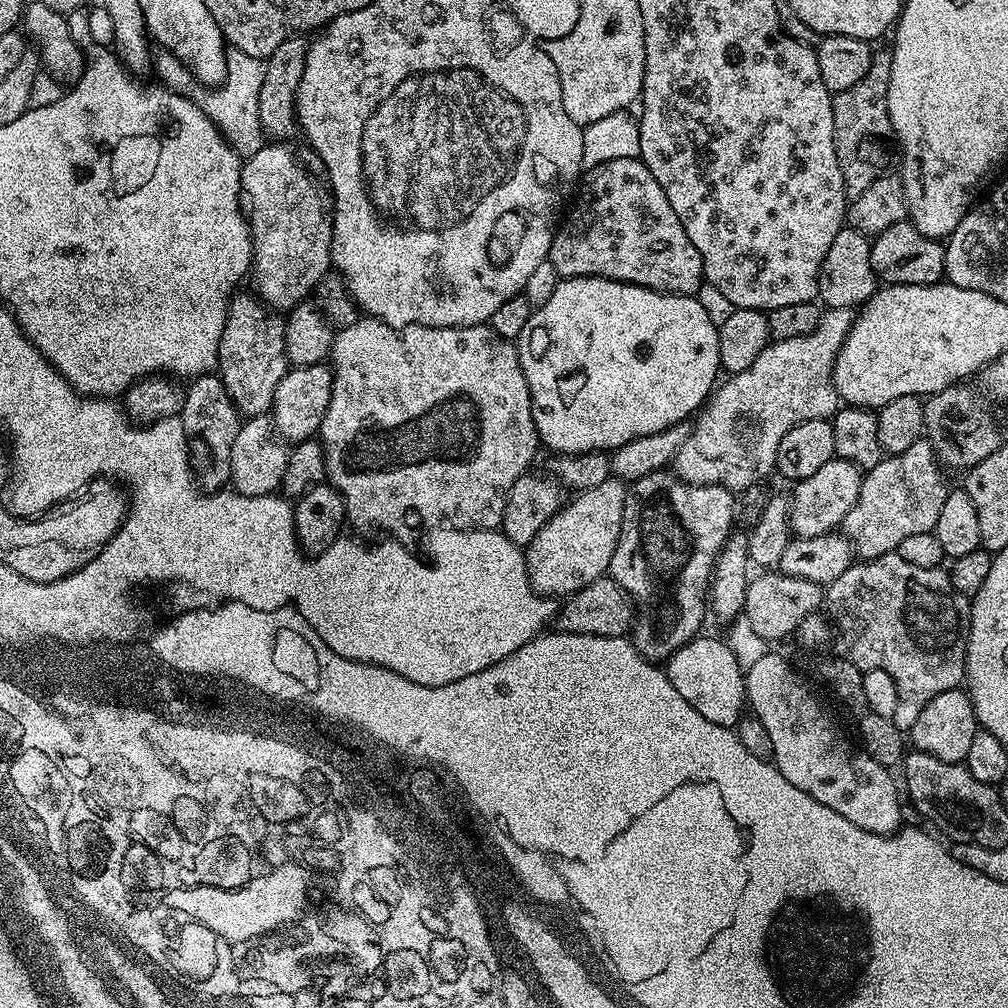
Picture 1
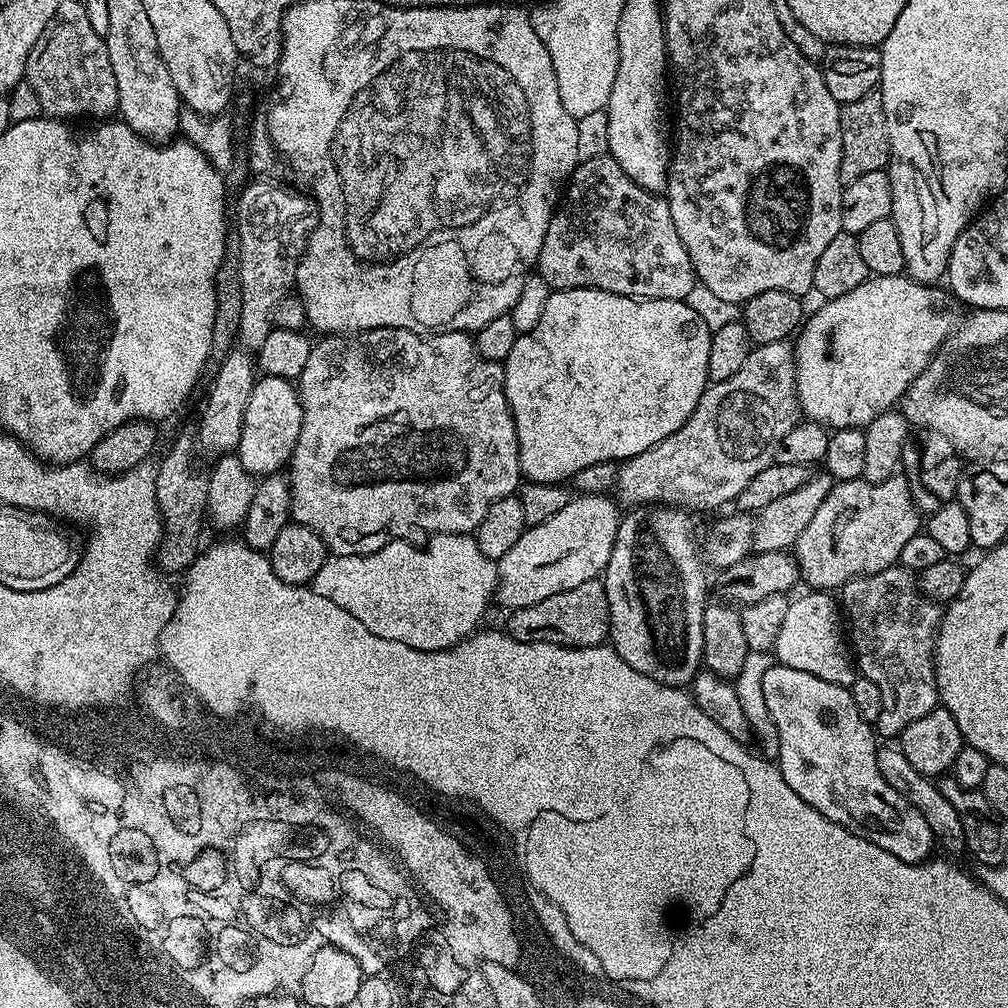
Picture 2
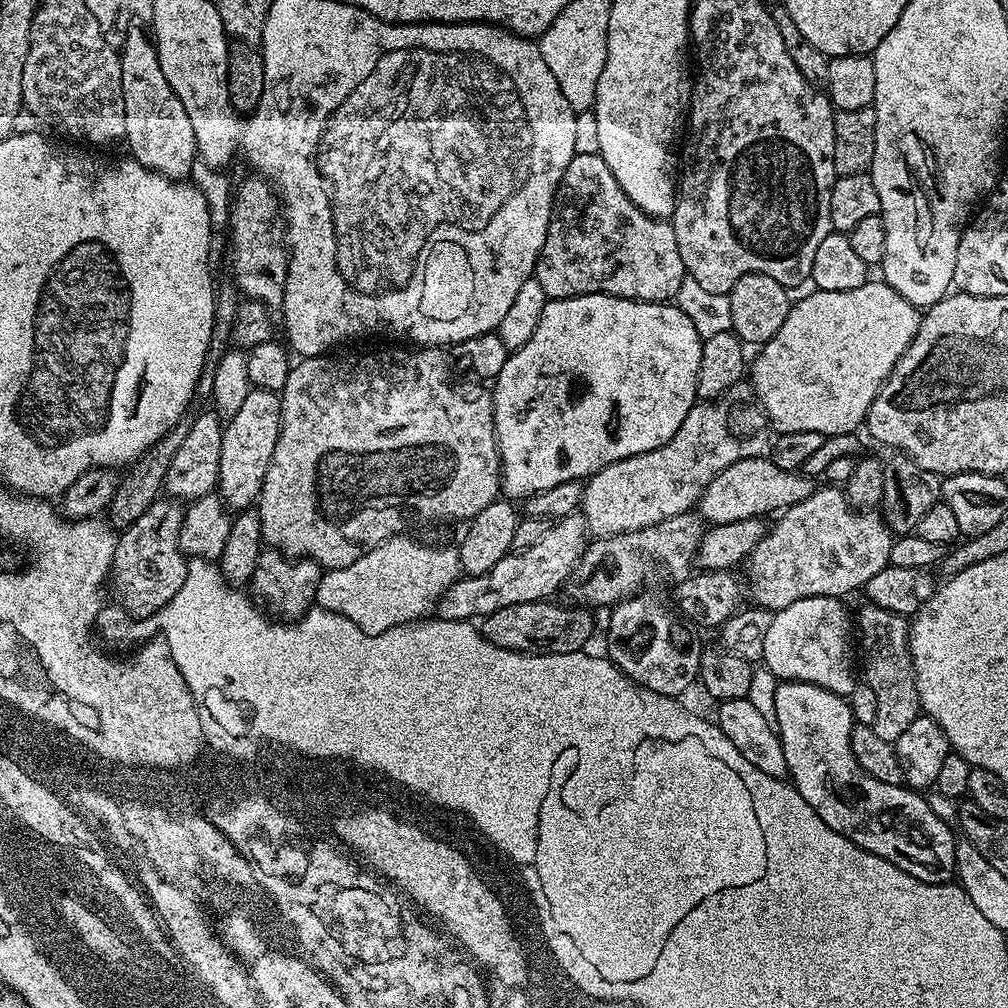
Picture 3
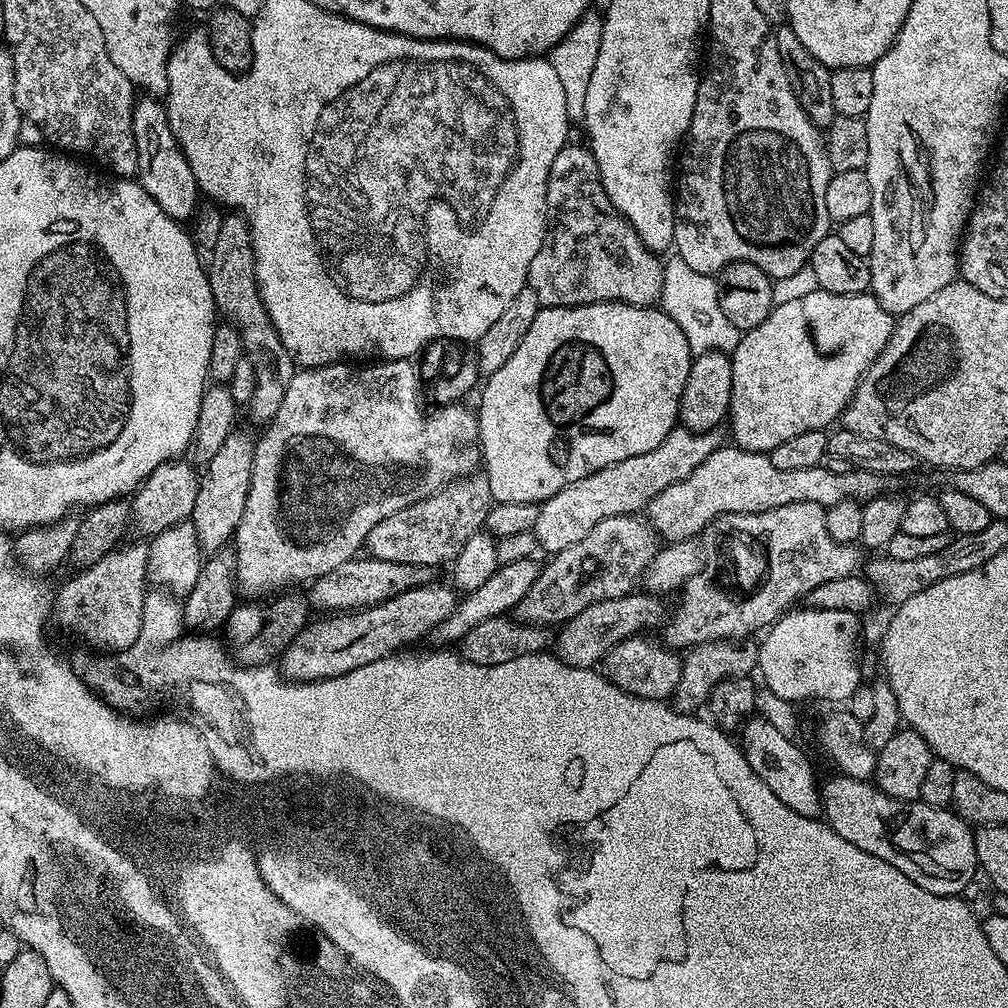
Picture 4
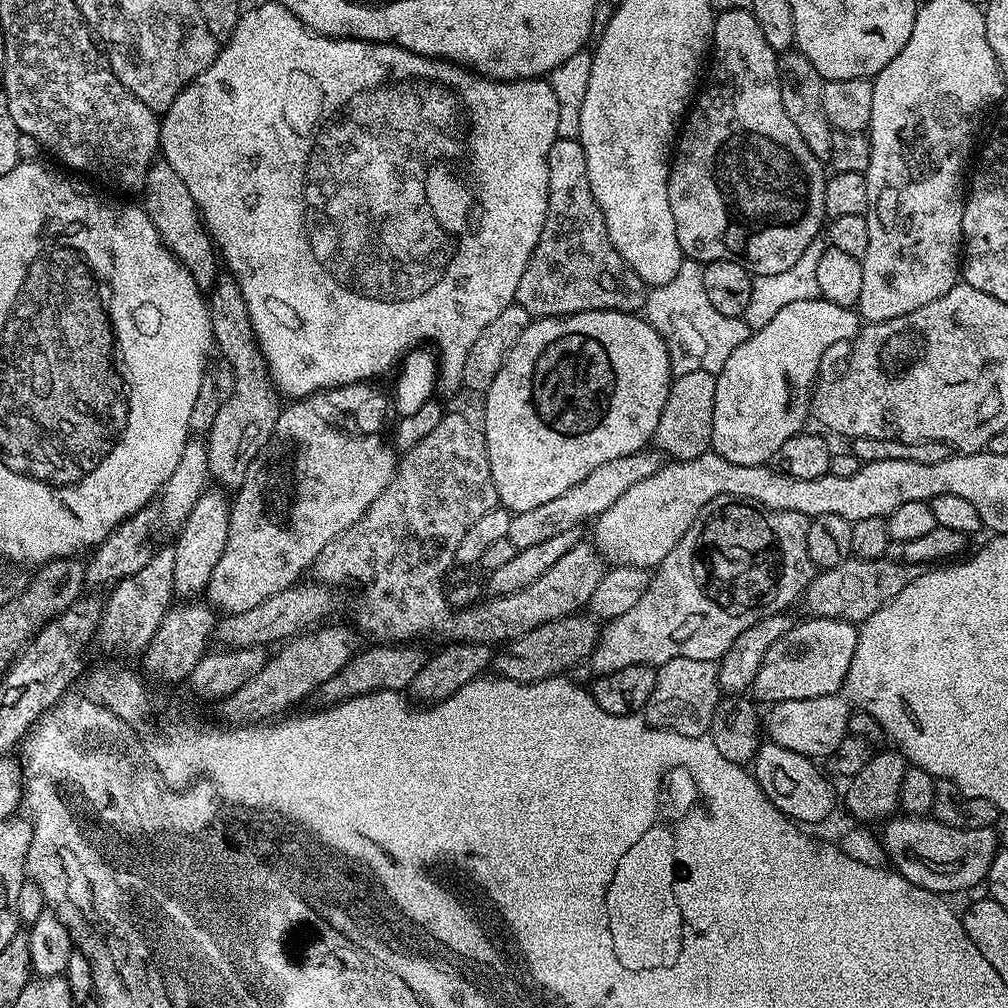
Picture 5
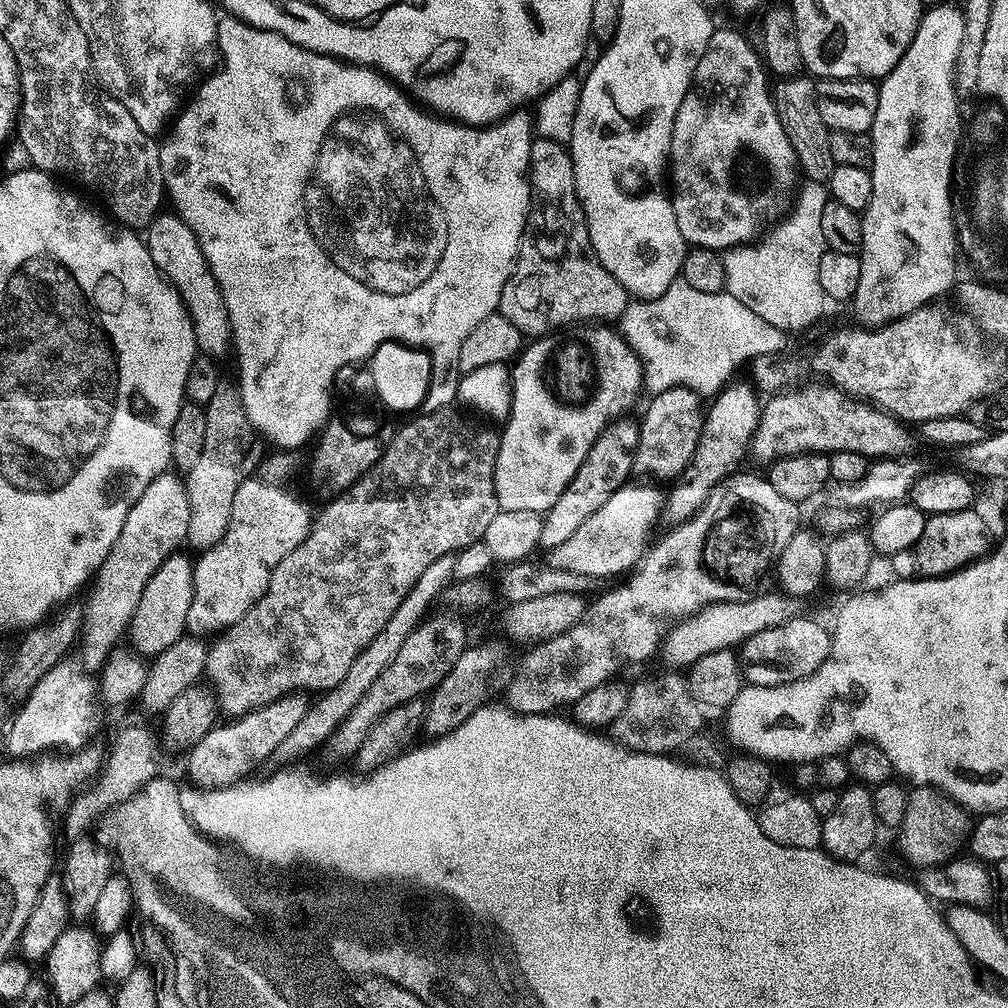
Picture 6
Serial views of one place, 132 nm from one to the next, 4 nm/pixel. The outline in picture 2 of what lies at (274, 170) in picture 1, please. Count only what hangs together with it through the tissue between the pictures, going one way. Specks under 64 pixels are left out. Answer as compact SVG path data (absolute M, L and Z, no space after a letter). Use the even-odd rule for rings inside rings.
M249 182L239 189L240 196L234 212L235 235L240 239L240 281L242 282L242 322L238 344L241 349L253 354L266 342L266 337L272 333L274 327L272 316L276 307L283 299L290 295L294 288L294 264L284 257L284 244L280 241L280 227L291 216L296 216L304 208L304 200L300 196L291 196L272 184L255 184Z

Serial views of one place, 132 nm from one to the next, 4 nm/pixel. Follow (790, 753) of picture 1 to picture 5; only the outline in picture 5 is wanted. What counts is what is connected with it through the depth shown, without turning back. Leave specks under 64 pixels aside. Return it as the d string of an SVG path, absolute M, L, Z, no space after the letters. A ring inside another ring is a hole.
M901 815L883 825L882 843L891 867L914 886L937 894L964 892L988 879L990 862L998 851L998 836L992 828L943 824L935 818Z

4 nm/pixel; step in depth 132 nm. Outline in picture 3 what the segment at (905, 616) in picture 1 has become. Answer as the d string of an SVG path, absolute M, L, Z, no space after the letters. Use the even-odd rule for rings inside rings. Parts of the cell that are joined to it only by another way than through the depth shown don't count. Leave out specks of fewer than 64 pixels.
M870 602L865 603L865 608L860 613L855 613L854 624L860 627L860 640L858 636L858 652L864 655L864 668L862 664L862 680L874 690L874 695L878 697L878 711L872 729L874 734L878 734L880 740L895 742L899 736L914 722L916 716L921 715L922 709L918 698L918 688L916 686L916 672L912 669L912 655L908 649L908 629L909 621L903 616L894 614L890 610L882 610L882 606L874 606Z

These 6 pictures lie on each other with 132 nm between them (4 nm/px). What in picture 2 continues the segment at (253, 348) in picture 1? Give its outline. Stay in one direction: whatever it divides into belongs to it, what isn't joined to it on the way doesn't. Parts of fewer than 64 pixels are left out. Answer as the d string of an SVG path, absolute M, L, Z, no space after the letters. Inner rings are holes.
M233 350L225 360L219 361L216 377L212 380L212 389L208 392L208 401L204 404L204 413L200 416L198 448L201 453L209 452L212 458L235 453L242 438L242 422L246 418L246 406L250 406L250 394L258 379L258 365L253 353L247 350Z

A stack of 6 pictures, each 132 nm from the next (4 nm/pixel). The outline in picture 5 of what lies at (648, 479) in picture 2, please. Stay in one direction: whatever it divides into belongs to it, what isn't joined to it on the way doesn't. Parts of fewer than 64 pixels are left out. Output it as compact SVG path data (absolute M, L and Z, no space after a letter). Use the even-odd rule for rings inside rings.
M641 450L633 456L619 456L610 462L602 462L598 470L594 470L578 486L570 486L566 494L558 494L558 498L553 498L551 502L545 502L543 506L534 506L534 510L517 512L513 515L508 531L508 540L514 542L516 549L526 546L538 546L538 542L546 542L548 538L554 538L556 534L562 534L571 528L580 528L583 520L595 521L597 516L601 516L630 486L638 486L642 478L650 478L662 467L662 456L659 451Z

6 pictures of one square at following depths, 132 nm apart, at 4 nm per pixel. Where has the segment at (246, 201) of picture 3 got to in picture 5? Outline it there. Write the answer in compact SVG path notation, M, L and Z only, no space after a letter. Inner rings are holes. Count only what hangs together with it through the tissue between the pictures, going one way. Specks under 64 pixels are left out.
M230 274L217 275L216 283L206 299L212 323L212 339L218 352L220 348L224 355L221 356L223 363L230 366L236 379L230 398L222 400L217 418L206 433L208 475L221 489L235 490L242 486L246 470L250 470L250 462L254 462L254 458L264 449L264 443L274 434L282 400L256 341L250 310L246 310L246 298L242 298L242 290L236 279Z

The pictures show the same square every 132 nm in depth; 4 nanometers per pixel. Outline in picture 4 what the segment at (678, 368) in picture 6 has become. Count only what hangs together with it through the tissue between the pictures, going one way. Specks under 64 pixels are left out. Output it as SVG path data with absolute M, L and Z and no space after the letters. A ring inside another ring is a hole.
M673 255L671 259L672 261L667 261L664 264L664 281L662 282L662 294L658 301L659 307L667 316L674 318L674 322L678 322L682 334L686 334L686 342L693 354L702 352L727 352L731 354L738 346L742 332L741 329L734 326L734 322L730 322L730 318L726 318L726 314L722 314L720 285L717 277L715 275L707 276L698 270L690 270L690 266L686 266L686 262L681 256Z

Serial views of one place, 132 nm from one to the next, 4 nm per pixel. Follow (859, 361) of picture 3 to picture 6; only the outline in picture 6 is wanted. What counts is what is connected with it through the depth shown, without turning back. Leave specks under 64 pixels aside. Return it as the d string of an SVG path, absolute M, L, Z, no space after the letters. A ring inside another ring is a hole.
M729 383L716 393L704 412L704 425L694 450L694 458L688 463L685 484L677 483L667 501L666 516L672 522L683 522L703 506L716 485L722 484L727 476L741 467L744 455L749 455L756 428L759 426L762 400L751 383ZM760 399L760 400L759 400ZM713 403L713 404L712 404ZM688 480L688 481L687 481ZM680 484L680 485L679 485Z

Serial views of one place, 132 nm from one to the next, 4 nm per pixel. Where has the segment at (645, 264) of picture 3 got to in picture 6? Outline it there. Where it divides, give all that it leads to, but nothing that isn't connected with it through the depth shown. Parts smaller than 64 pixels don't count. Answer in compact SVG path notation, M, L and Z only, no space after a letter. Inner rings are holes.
M539 138L533 139L530 150L532 166L530 183L532 185L532 207L528 214L528 225L520 240L516 255L516 265L502 290L499 315L510 318L514 326L526 338L539 338L557 330L563 330L577 322L616 322L627 310L630 297L628 291L598 262L594 246L590 242L590 230L586 226L586 214L578 202L574 186L574 162L571 151L558 142Z

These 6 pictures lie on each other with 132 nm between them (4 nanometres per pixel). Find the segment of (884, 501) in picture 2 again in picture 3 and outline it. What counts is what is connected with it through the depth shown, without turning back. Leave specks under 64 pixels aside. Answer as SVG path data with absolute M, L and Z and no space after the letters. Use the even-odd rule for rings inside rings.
M825 486L826 488L817 487L813 491L810 498L806 498L802 502L798 502L794 506L783 509L775 517L776 525L770 530L772 538L776 540L784 540L784 554L788 554L788 548L790 548L790 568L784 568L782 566L774 566L772 564L772 556L768 556L768 560L764 556L758 556L758 560L750 560L748 567L748 576L752 579L752 596L757 605L762 608L767 608L769 612L775 614L781 612L786 606L790 606L794 602L798 602L802 598L814 598L815 596L835 596L837 598L844 598L847 592L863 589L866 582L870 582L870 578L874 578L874 574L878 574L878 570L887 568L889 565L888 559L890 558L890 550L892 549L892 542L894 539L894 533L884 525L884 517L879 511L876 510L857 510L848 503L848 497L839 487Z

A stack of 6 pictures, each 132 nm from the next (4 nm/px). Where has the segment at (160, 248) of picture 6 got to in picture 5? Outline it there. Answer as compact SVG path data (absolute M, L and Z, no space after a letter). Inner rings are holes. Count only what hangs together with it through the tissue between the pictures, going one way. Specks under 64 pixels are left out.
M163 158L157 159L152 169L148 171L142 199L144 199L142 207L145 214L150 218L150 222L154 222L170 254L192 275L197 286L202 290L211 289L218 275L216 246L204 226L204 220L200 217L200 211L194 202L194 197L190 194L190 189L186 187L186 182L182 182L174 166L167 164Z

